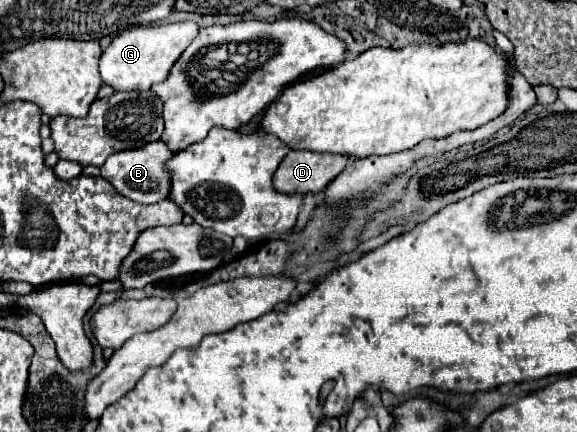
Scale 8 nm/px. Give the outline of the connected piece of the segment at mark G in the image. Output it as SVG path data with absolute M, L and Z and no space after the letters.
M194 21L130 27L104 49L100 57L100 75L104 83L116 91L148 91L154 83L162 83L162 79L170 75L170 67L174 67L182 51L198 37L198 31L200 27Z

